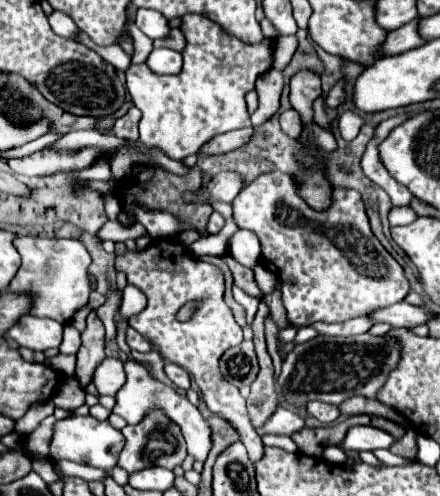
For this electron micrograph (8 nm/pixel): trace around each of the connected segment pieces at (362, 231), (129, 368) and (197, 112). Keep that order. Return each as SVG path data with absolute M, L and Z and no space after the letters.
M270 171L256 177L248 187L244 187L232 201L234 219L242 229L250 229L260 237L262 243L262 263L282 281L282 301L288 311L288 321L292 325L310 325L314 321L346 321L370 313L376 307L388 307L402 301L410 287L398 261L380 245L380 241L370 231L366 207L362 195L354 189L336 187L332 189L332 203L326 211L316 211L306 205L298 195L298 181L292 175Z
M128 359L128 361L124 363L124 371L126 371L126 383L124 383L124 387L116 393L116 405L114 405L112 413L120 415L120 417L124 417L128 423L136 425L138 421L142 421L142 417L144 417L150 409L154 409L154 407L164 409L166 415L168 415L174 423L178 423L178 425L182 427L182 435L184 435L184 439L186 439L188 453L190 453L194 459L204 461L206 455L208 455L208 451L210 451L210 447L212 447L212 443L210 443L210 427L208 427L206 419L200 415L200 411L198 411L186 397L178 395L174 389L162 385L160 381L152 379L140 363Z
M184 15L182 31L186 35L186 49L182 51L184 67L178 75L156 75L144 63L130 65L126 71L126 89L142 111L138 141L164 149L172 159L194 155L214 135L248 127L244 95L272 67L274 53L270 39L258 45L242 43L202 15Z

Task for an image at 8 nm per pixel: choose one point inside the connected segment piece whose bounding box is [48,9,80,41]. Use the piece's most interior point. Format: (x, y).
(61, 24)

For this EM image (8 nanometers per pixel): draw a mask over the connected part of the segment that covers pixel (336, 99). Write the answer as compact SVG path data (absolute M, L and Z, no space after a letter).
M341 79L328 93L325 97L324 104L326 109L328 107L332 107L332 109L336 109L340 103L345 102L346 95L344 91L345 81Z

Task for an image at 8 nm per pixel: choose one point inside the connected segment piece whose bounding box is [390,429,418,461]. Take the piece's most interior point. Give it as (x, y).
(406, 447)

